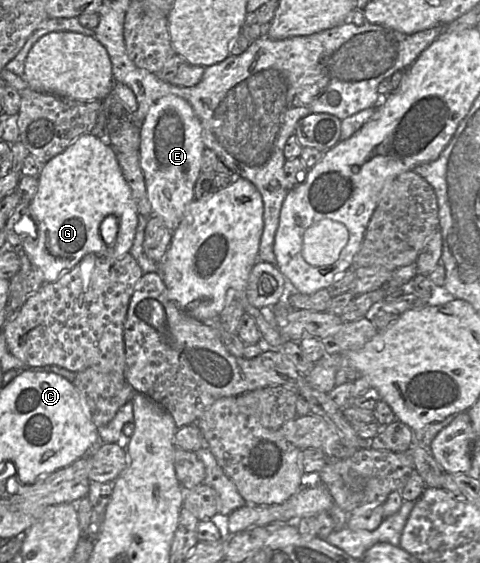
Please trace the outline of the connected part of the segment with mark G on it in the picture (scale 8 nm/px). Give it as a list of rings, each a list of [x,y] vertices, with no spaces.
[[[92,133],[81,135],[62,153],[44,164],[38,179],[38,190],[29,206],[36,237],[33,238],[33,230],[30,230],[30,236],[24,237],[21,246],[33,267],[43,272],[46,283],[57,281],[63,273],[75,267],[88,254],[118,258],[130,253],[138,225],[138,212],[116,151],[108,142]]]

